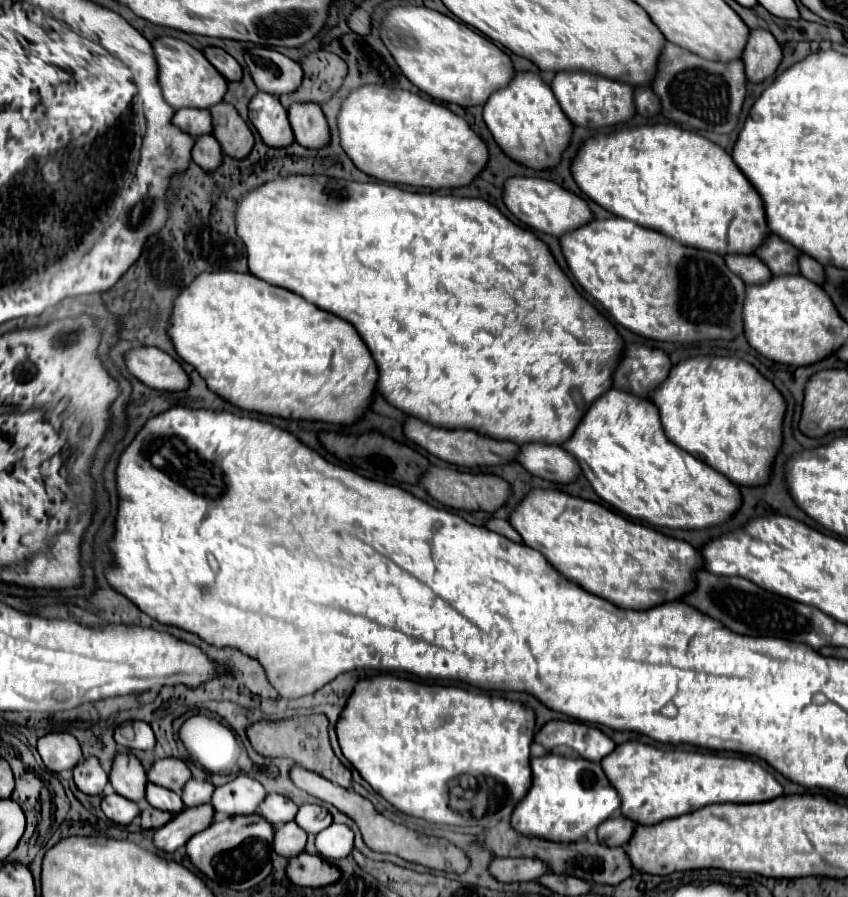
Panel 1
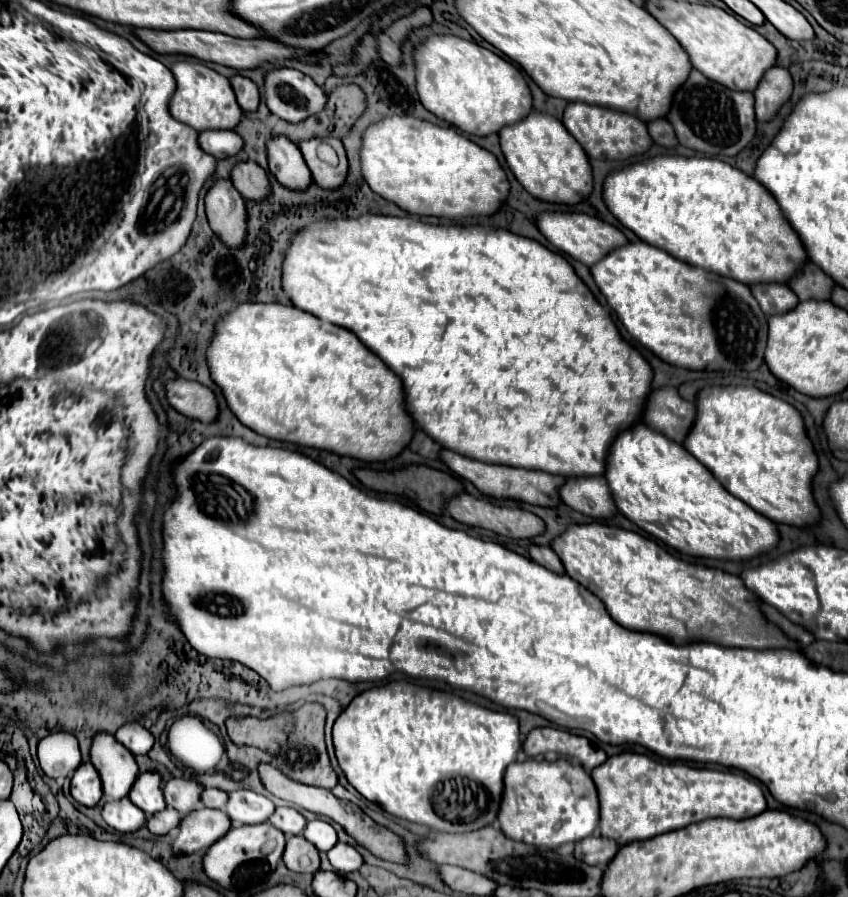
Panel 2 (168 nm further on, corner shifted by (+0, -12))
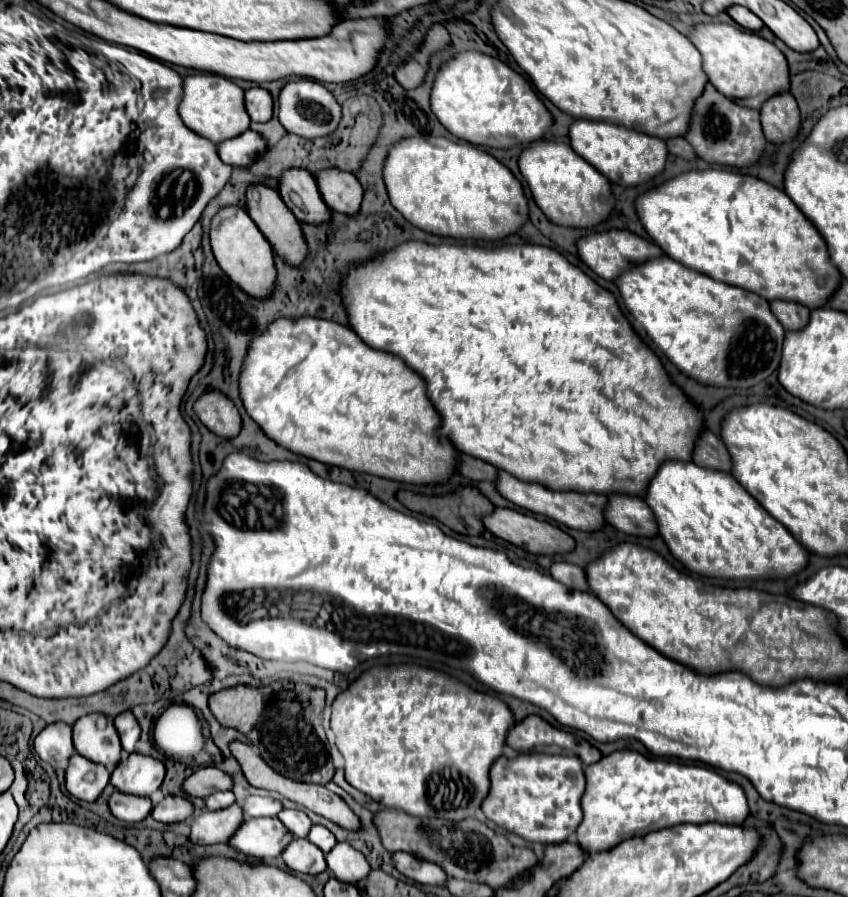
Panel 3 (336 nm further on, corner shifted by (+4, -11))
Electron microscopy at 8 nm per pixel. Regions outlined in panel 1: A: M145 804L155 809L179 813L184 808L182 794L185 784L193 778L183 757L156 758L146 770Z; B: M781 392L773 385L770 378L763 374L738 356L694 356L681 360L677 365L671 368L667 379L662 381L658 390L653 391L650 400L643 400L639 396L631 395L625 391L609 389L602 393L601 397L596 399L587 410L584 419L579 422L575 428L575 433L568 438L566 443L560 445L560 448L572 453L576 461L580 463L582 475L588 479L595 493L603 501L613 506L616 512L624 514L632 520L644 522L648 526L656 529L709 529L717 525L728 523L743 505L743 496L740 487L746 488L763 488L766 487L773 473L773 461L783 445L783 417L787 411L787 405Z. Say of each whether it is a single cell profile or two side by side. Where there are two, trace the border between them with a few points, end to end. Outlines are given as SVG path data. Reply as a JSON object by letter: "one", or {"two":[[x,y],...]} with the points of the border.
{"A":{"two":[[148,781],[150,780],[154,784],[174,790],[179,794]]},"B":{"two":[[649,400],[658,408],[662,429],[672,442],[706,462],[733,483],[740,486]]}}

